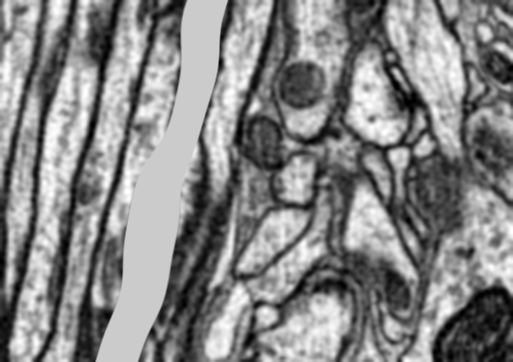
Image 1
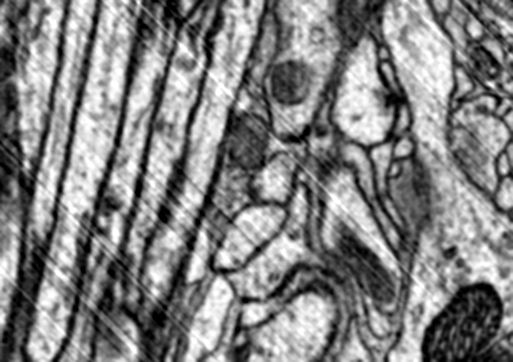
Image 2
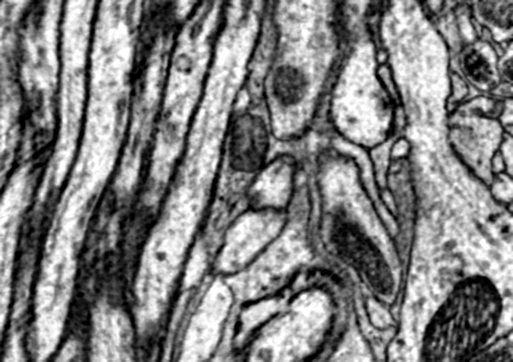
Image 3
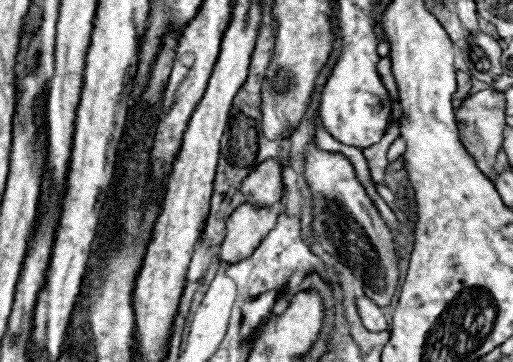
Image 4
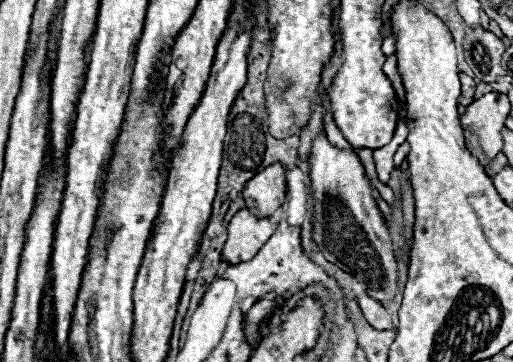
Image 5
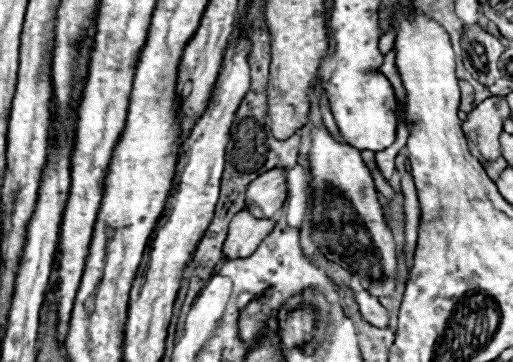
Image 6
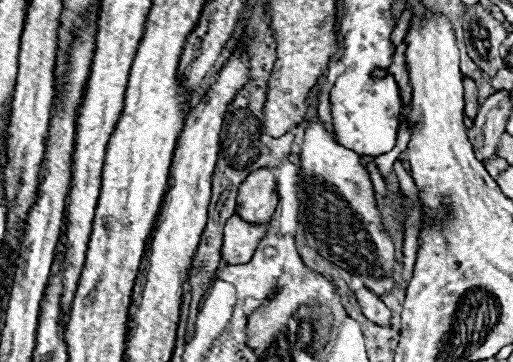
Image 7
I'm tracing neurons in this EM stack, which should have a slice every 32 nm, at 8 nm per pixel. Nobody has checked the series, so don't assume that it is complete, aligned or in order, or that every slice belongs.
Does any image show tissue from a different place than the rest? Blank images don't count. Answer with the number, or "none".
none

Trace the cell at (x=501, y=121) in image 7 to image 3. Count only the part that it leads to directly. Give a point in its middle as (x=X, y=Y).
(x=477, y=133)

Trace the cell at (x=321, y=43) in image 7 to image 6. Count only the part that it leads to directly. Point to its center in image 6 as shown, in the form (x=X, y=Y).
(x=294, y=10)

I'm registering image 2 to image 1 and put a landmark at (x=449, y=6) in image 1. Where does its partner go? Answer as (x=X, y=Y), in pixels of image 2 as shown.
(x=440, y=6)

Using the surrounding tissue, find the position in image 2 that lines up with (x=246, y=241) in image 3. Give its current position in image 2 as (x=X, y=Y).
(x=245, y=237)

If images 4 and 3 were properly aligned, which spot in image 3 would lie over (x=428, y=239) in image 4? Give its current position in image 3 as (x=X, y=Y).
(x=425, y=232)

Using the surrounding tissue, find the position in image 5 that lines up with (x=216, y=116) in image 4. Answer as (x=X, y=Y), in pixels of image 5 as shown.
(x=217, y=117)

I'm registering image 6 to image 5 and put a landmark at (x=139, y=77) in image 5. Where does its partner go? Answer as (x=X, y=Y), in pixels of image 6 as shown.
(x=143, y=84)

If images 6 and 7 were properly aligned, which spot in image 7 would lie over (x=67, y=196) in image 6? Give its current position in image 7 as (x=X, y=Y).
(x=67, y=191)

